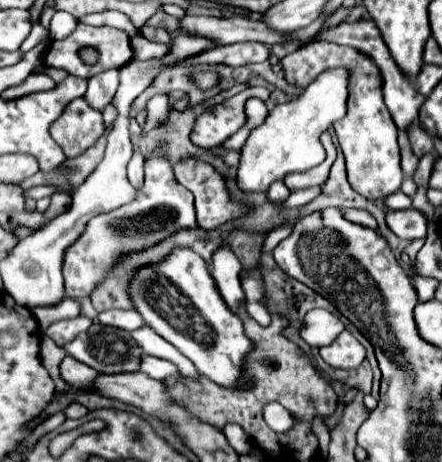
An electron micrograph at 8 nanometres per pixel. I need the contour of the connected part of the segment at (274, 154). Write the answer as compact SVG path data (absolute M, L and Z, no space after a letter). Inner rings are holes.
M345 67L325 69L313 79L299 97L289 103L277 105L263 125L251 131L245 147L241 149L241 163L237 183L243 191L267 191L277 179L285 179L289 173L307 171L325 159L325 149L319 141L321 133L327 131L337 119L347 113L347 83L349 71Z

